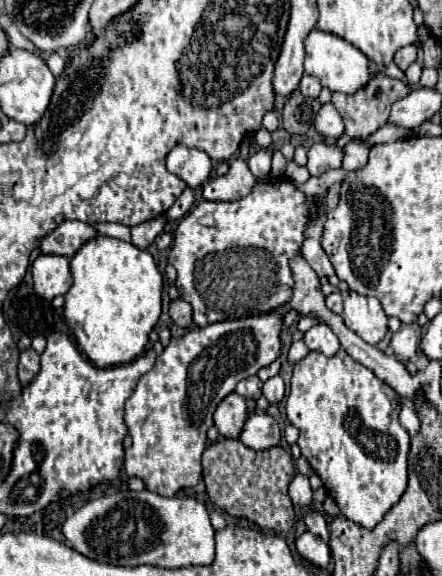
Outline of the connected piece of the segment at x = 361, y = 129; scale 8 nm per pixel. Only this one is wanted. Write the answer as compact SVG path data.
M376 74L366 88L362 88L360 92L348 96L348 94L342 94L342 92L334 92L332 96L332 104L334 108L338 110L338 114L342 116L344 120L344 126L346 126L346 134L350 138L356 138L356 140L364 140L368 138L370 134L374 134L378 128L386 126L390 122L390 108L392 104L398 100L398 98L404 98L406 94L410 92L408 84L402 82L402 80L394 80L394 78L388 78L384 74Z

